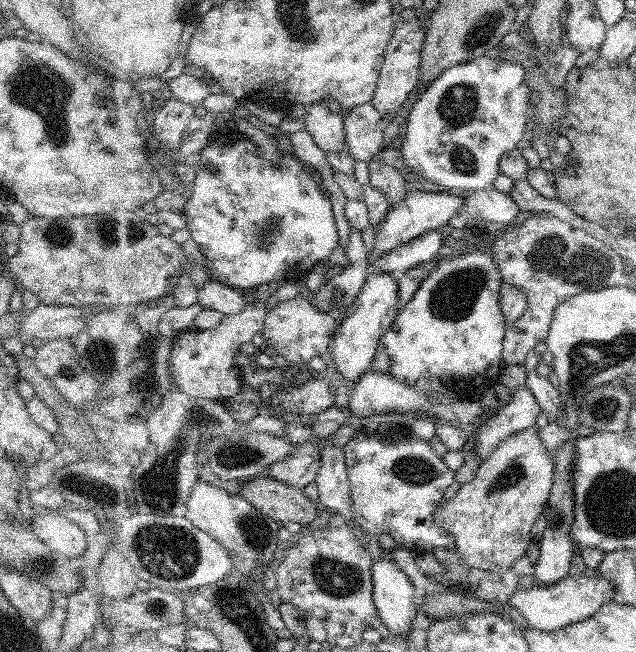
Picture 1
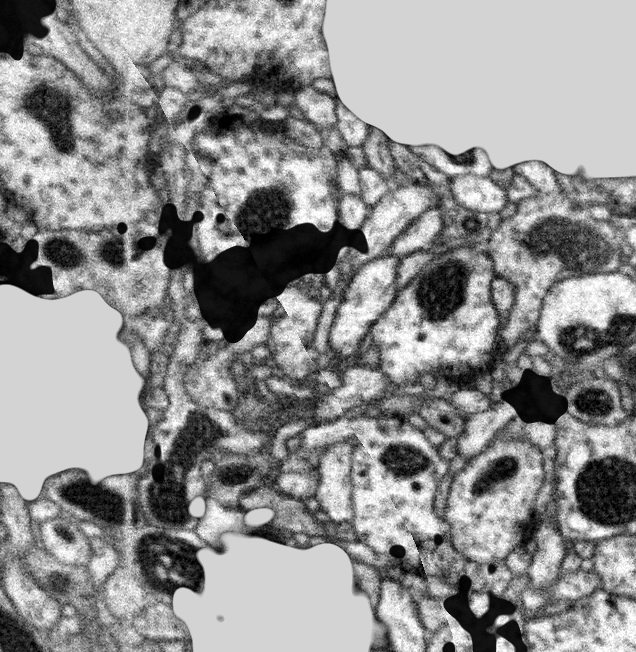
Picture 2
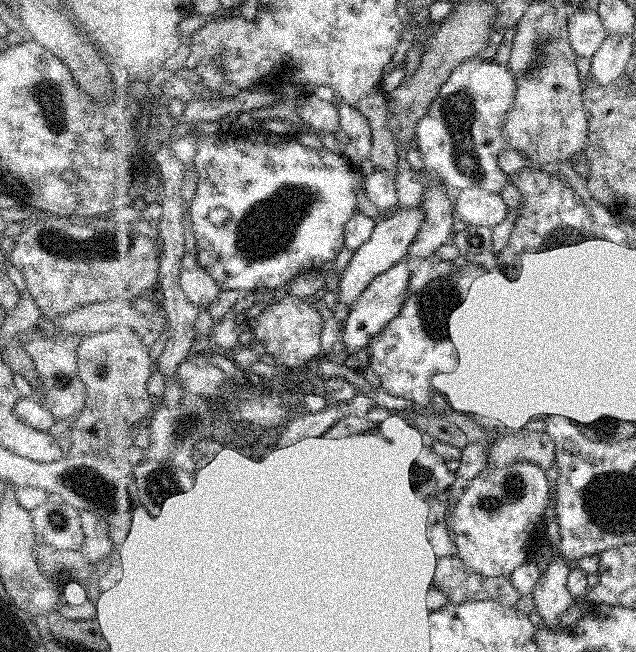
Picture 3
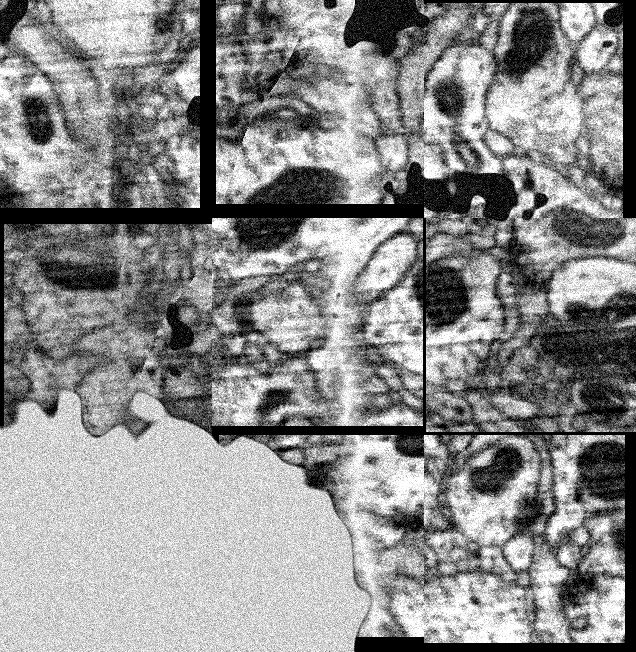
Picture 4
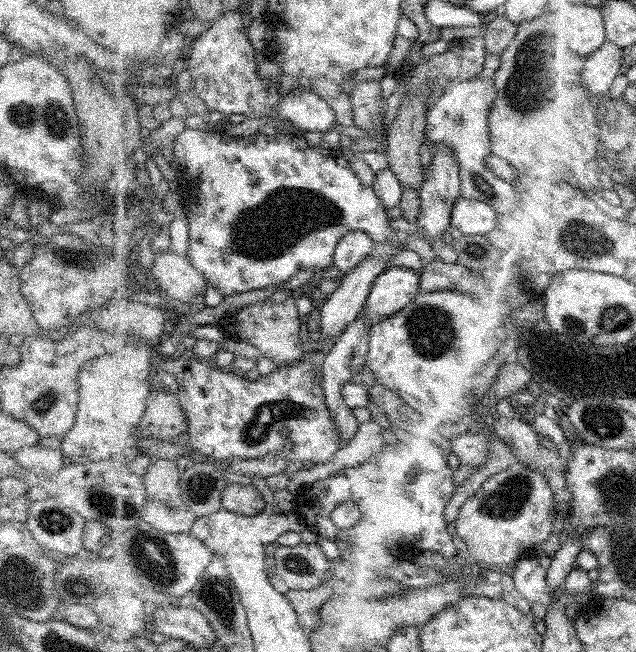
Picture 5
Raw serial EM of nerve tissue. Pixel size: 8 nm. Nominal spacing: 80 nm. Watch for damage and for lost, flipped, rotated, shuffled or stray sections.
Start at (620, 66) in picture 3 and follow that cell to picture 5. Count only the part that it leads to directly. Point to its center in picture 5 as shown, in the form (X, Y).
(602, 68)

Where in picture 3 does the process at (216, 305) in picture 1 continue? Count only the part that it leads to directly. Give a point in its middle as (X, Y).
(202, 290)

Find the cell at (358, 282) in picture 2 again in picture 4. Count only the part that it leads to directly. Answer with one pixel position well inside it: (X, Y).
(393, 262)

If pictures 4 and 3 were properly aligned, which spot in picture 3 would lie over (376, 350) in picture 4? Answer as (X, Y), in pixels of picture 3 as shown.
(374, 379)

